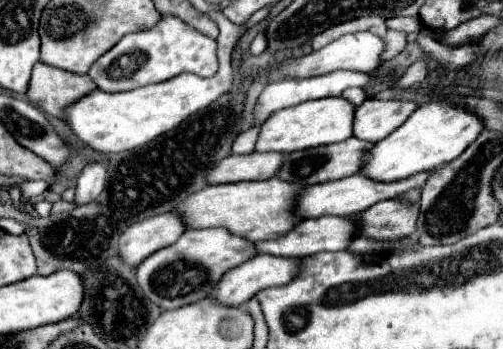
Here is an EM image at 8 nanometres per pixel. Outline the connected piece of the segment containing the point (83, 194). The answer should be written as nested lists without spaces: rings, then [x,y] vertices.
[[[89,163],[81,177],[77,179],[75,187],[75,205],[85,205],[91,203],[93,199],[99,197],[99,193],[105,189],[105,179],[107,179],[107,169],[103,163]]]

